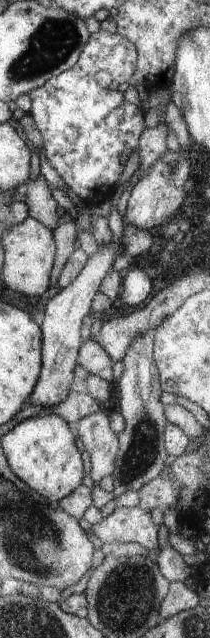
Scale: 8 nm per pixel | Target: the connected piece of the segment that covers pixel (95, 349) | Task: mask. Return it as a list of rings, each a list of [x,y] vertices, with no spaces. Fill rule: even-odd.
[[[87,340],[83,343],[82,350],[79,351],[79,365],[82,372],[103,377],[105,381],[115,380],[113,375],[113,365],[115,361],[110,354],[95,340]]]

